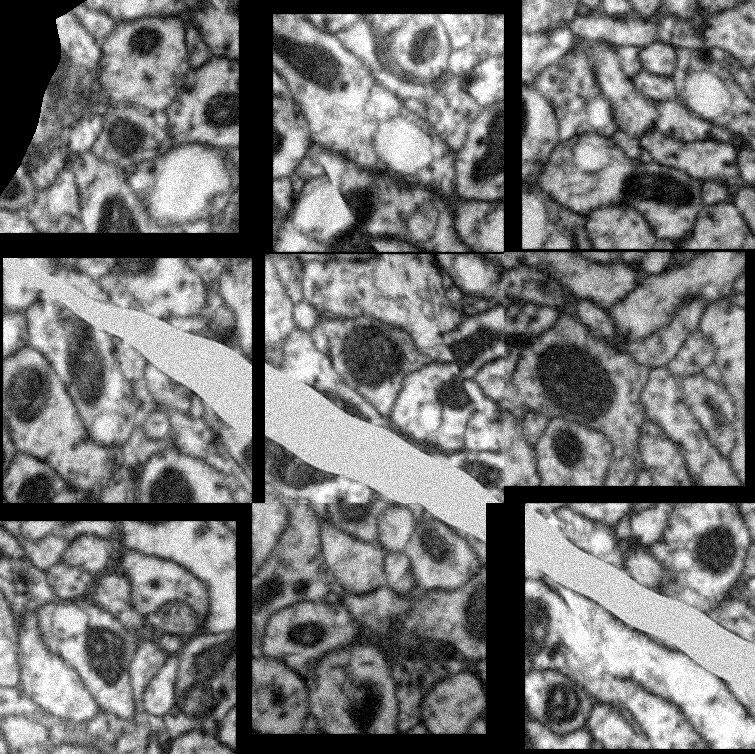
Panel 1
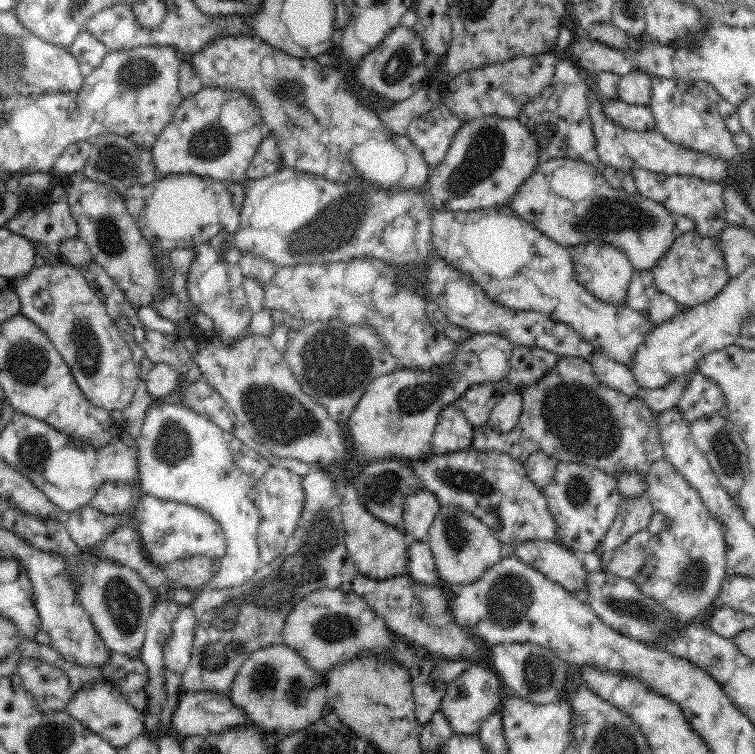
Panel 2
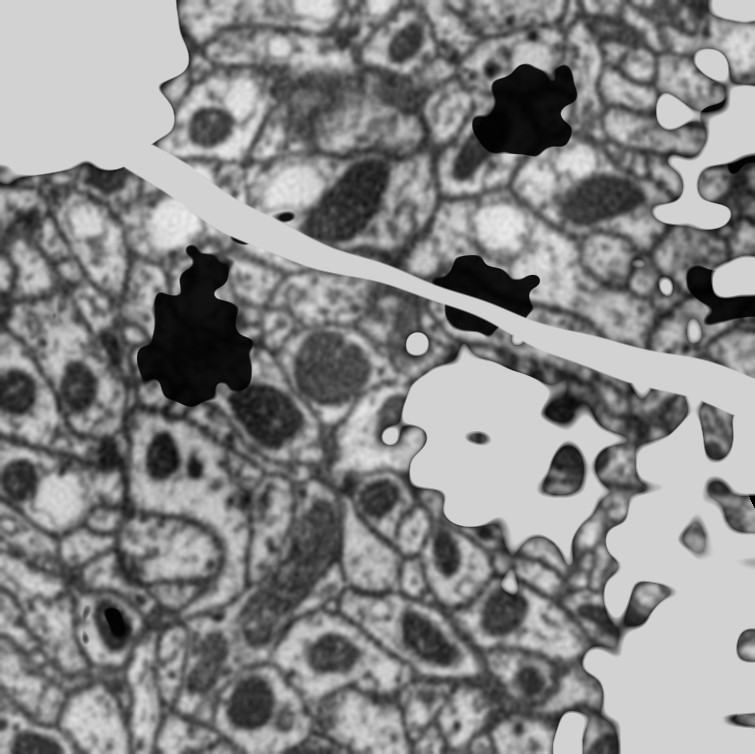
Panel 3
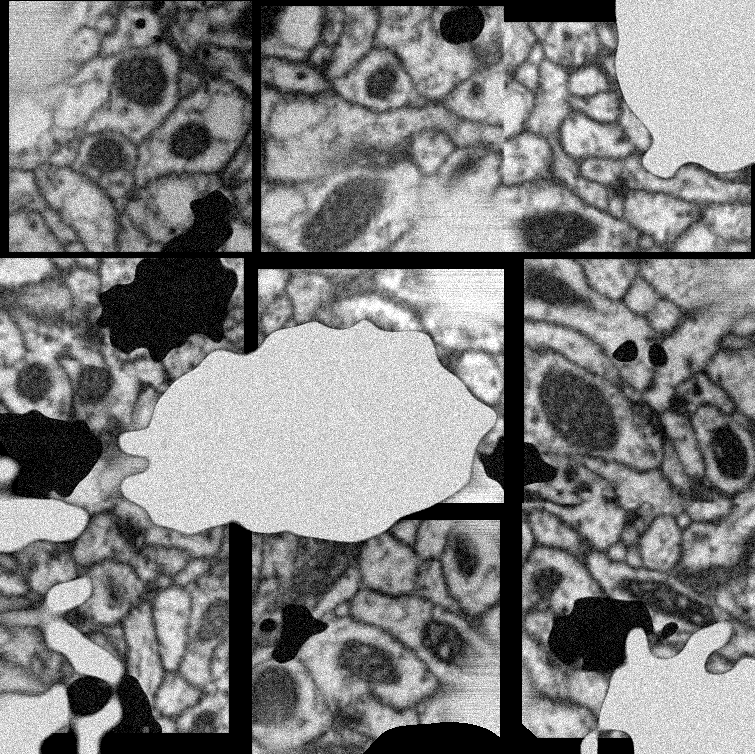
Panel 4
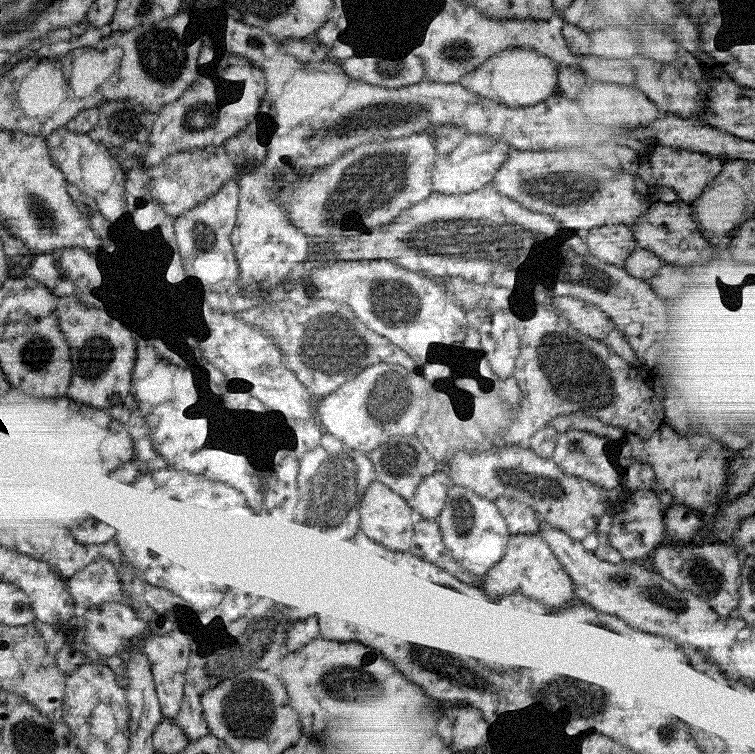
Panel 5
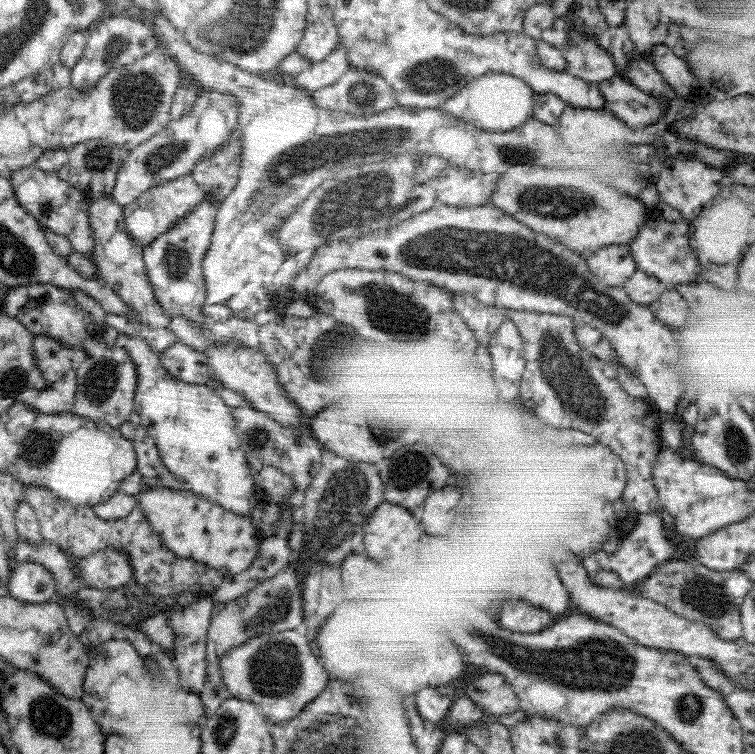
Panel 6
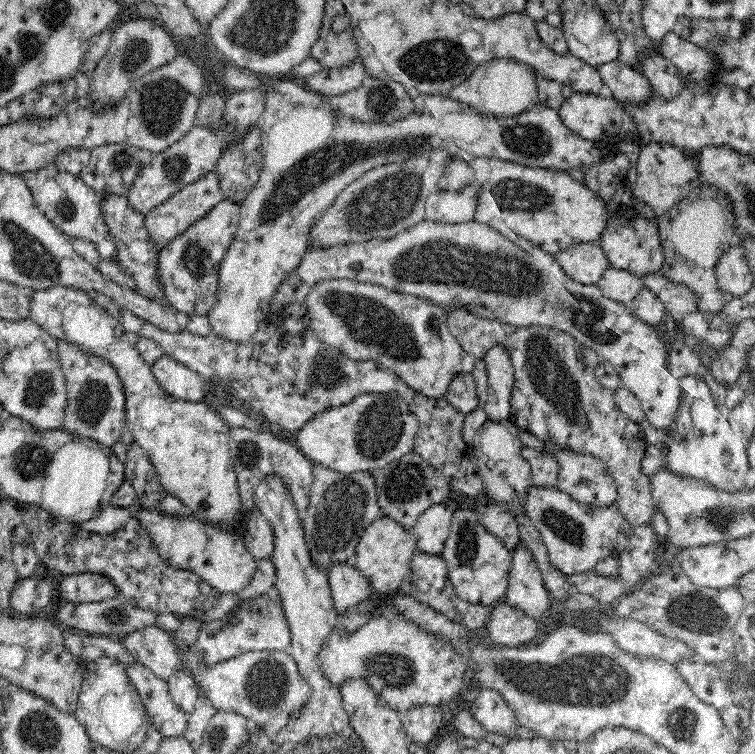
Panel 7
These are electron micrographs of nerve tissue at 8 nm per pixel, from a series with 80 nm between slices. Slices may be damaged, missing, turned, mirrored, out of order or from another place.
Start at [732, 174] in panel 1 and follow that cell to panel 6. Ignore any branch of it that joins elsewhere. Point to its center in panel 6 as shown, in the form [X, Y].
[687, 184]

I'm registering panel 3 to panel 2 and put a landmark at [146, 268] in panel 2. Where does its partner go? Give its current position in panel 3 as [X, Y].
[138, 285]

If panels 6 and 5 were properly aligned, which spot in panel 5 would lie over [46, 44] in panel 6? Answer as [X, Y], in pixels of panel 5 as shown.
[75, 2]

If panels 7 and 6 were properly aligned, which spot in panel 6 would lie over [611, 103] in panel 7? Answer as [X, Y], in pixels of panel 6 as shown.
[604, 118]

